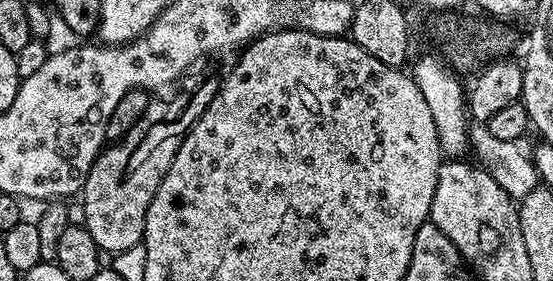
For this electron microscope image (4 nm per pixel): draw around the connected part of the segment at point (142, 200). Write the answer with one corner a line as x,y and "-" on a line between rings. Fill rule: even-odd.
177,138
167,140
159,148
157,158
143,160
143,166
137,166
135,170
129,172
127,146
123,150
120,142
115,140
99,151
93,168
89,168
89,176
81,191
81,199
83,198
81,222
86,226
89,236
93,236
100,251
107,253
108,250
108,255
114,256
142,243
149,204
153,204
153,196
157,196
157,188
161,188
161,180
165,180
165,172
169,172
169,164
173,164
173,156
177,156
182,143
177,142

